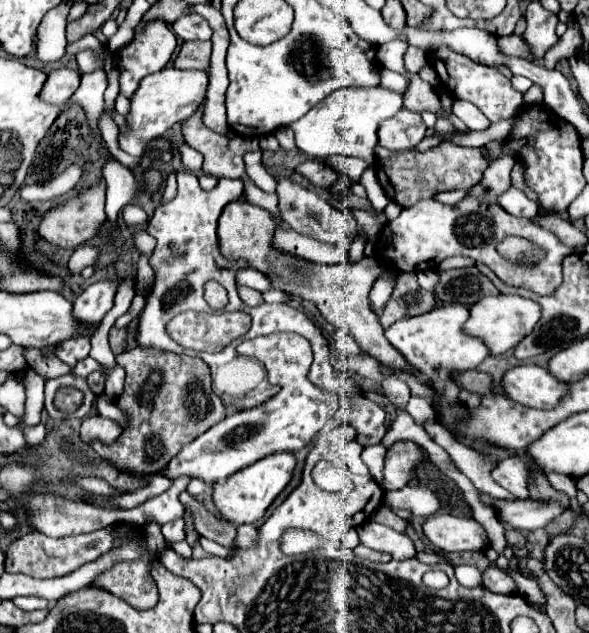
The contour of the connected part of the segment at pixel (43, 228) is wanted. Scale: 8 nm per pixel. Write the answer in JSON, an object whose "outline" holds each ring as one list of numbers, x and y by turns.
{"outline":[[99,180,97,184,83,190,77,198,71,198,65,204,59,204,59,206,53,206,51,210,47,210,37,228,39,236,43,240,47,240,51,246,61,248,61,250,75,250,77,246,89,242,99,232,99,228,107,222,105,190,107,190,105,180]]}

